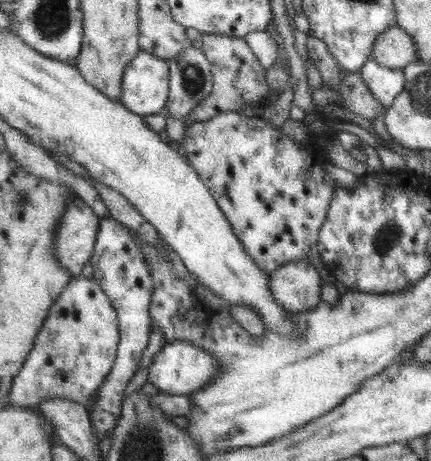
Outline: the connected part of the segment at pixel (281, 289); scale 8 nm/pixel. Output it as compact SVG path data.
M302 259L274 269L269 274L269 289L280 306L301 313L313 309L320 302L322 281L308 259Z

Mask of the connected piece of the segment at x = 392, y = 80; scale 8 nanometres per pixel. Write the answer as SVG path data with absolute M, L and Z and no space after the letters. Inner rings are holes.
M370 58L358 71L372 96L386 108L404 90L405 78L402 69L382 66L380 62Z

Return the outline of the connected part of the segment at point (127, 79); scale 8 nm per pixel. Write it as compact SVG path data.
M146 51L138 53L125 69L120 102L134 114L156 114L166 106L168 93L168 60Z

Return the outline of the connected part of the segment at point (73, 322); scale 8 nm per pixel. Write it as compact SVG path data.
M80 274L69 282L49 310L49 316L45 318L44 326L37 334L36 344L29 353L25 365L22 366L21 373L13 379L9 405L26 409L54 398L66 398L85 407L89 404L93 394L112 372L117 358L117 346L121 340L120 320L117 318L117 310L112 308L113 304L110 304L110 301L101 283L94 278L86 278Z

